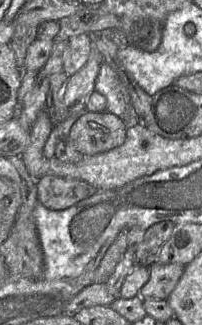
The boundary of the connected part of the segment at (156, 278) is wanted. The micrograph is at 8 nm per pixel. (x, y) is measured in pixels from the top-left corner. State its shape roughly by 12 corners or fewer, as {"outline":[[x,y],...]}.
{"outline":[[185,266],[149,267],[150,277],[137,296],[167,300]]}

